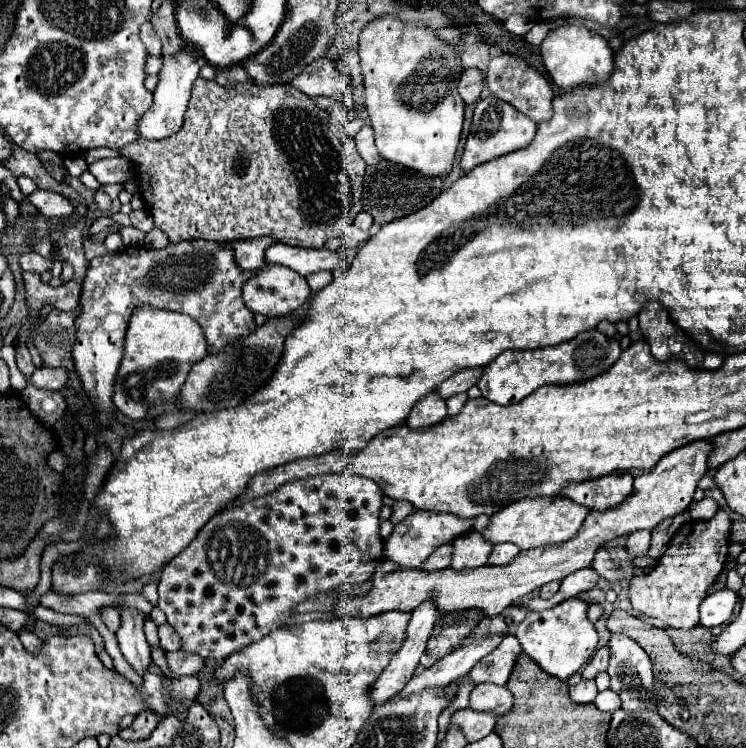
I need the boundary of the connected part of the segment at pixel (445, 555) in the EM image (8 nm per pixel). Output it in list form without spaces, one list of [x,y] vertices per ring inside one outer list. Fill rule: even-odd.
[[[444,544],[442,548],[438,548],[420,568],[422,570],[430,570],[430,572],[434,572],[434,570],[442,570],[442,568],[446,568],[448,566],[448,562],[450,562],[450,556],[452,556],[452,546],[450,544]]]

